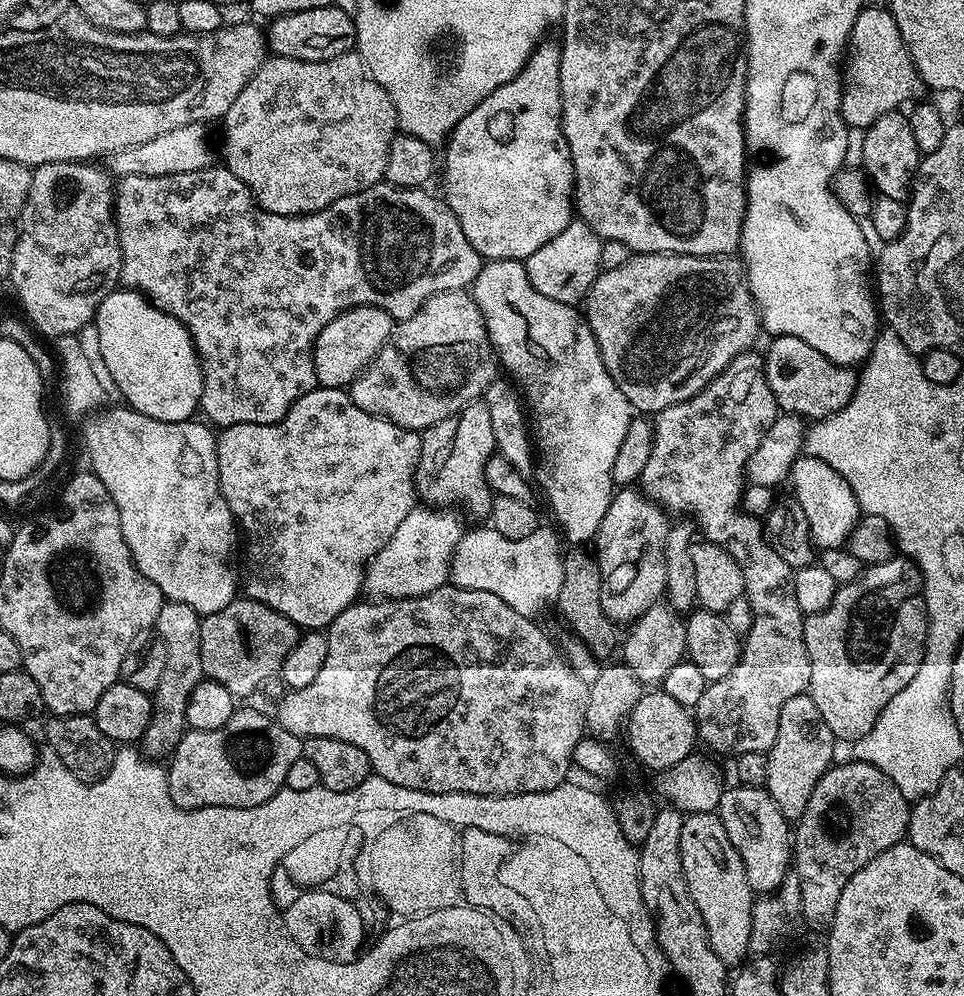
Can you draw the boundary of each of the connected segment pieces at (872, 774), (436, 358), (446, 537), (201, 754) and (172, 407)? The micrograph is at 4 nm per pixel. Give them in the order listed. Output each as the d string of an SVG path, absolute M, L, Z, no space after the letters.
M864 760L833 763L814 786L806 810L794 828L794 874L800 879L802 916L812 924L831 925L842 886L878 854L908 834L910 801L882 770Z
M465 289L439 292L431 296L409 320L395 325L392 337L382 346L368 367L352 381L350 395L359 408L403 428L423 430L461 412L467 404L483 395L484 384L478 381L482 364L493 363L494 349L489 342L484 315L478 310L476 300Z
M417 506L410 514L406 514L398 530L394 530L394 538L390 538L390 542L386 542L386 546L382 546L382 550L378 550L378 554L369 562L368 570L364 573L363 591L372 598L401 600L430 594L445 587L449 583L452 555L466 533L465 526L460 525L459 518L452 512L455 511L440 506Z
M237 707L230 722L218 730L185 731L166 768L170 798L179 808L253 808L284 787L290 766L301 754L301 737L290 734L275 715Z
M135 290L111 292L98 306L94 329L96 344L100 347L99 363L104 363L103 371L108 371L107 379L116 383L118 391L124 395L123 403L136 412L146 414L158 422L182 422L197 415L202 398L204 371L200 369L200 355L192 341L192 336L178 318L166 314L154 306L147 296Z

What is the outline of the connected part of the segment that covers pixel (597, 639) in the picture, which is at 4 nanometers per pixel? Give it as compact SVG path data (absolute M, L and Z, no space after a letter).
M568 550L563 553L564 571L562 588L554 601L554 608L560 611L562 619L568 623L568 628L573 637L585 644L592 655L597 658L608 656L612 651L617 651L618 636L616 640L617 625L612 623L609 616L602 610L602 574L600 563L595 555L588 550Z

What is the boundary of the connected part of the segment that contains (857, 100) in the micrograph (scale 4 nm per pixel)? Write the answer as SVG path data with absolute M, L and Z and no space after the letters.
M884 6L861 8L852 27L846 63L842 68L840 116L845 125L852 130L869 128L874 121L882 118L882 114L897 111L900 103L915 90L916 84L916 67L912 65L908 47L902 42L892 13Z

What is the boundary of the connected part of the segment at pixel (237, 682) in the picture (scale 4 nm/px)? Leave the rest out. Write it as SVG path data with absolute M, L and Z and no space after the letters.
M237 598L230 602L230 606L201 619L202 670L207 679L226 686L226 690L230 690L232 696L243 698L243 696L250 695L251 692L259 693L264 683L279 673L286 654L290 654L297 639L298 629L294 622L290 622L290 618L270 610L270 606L260 604L256 600Z

